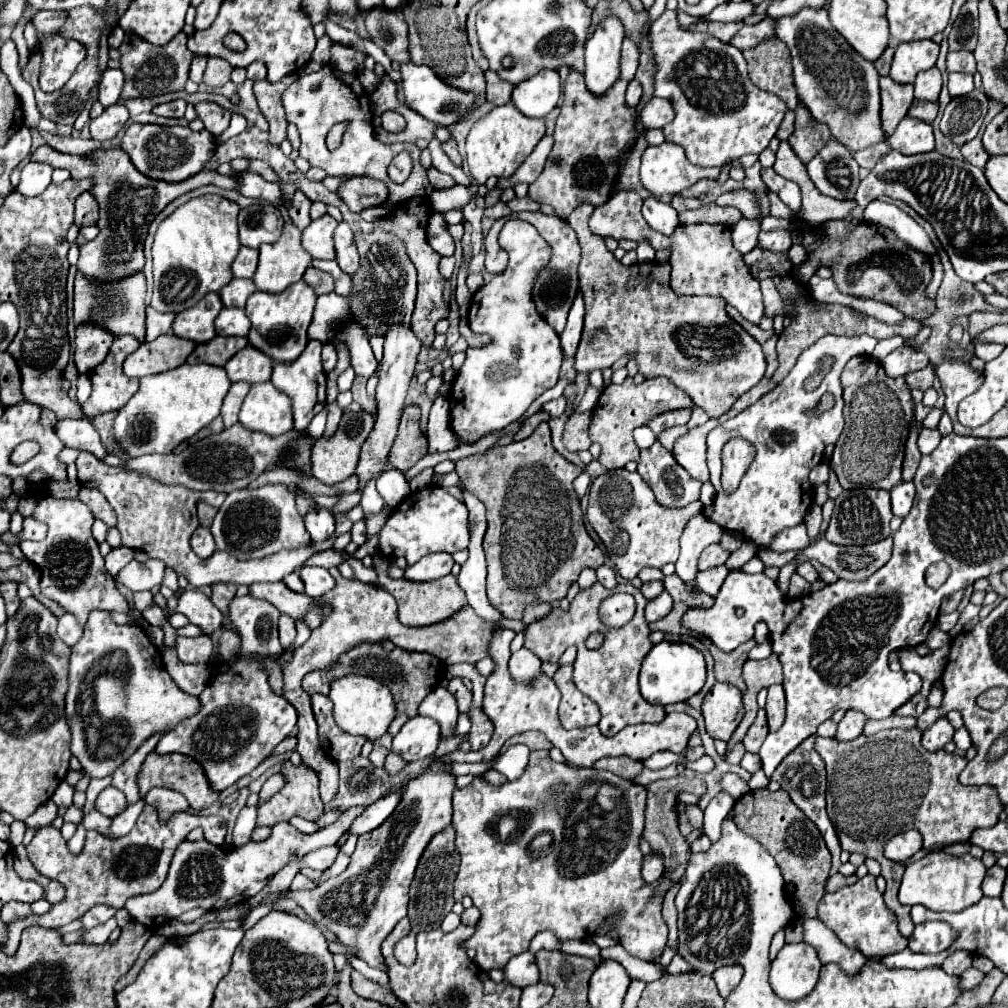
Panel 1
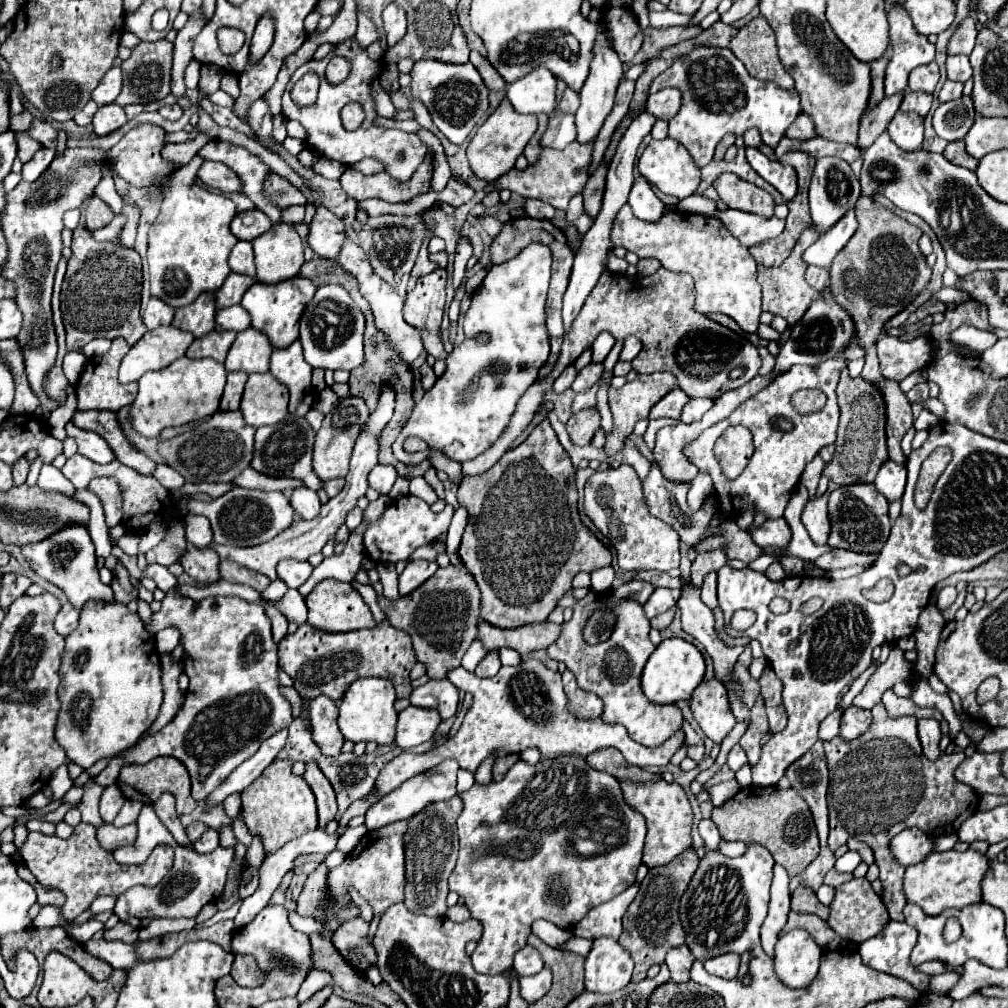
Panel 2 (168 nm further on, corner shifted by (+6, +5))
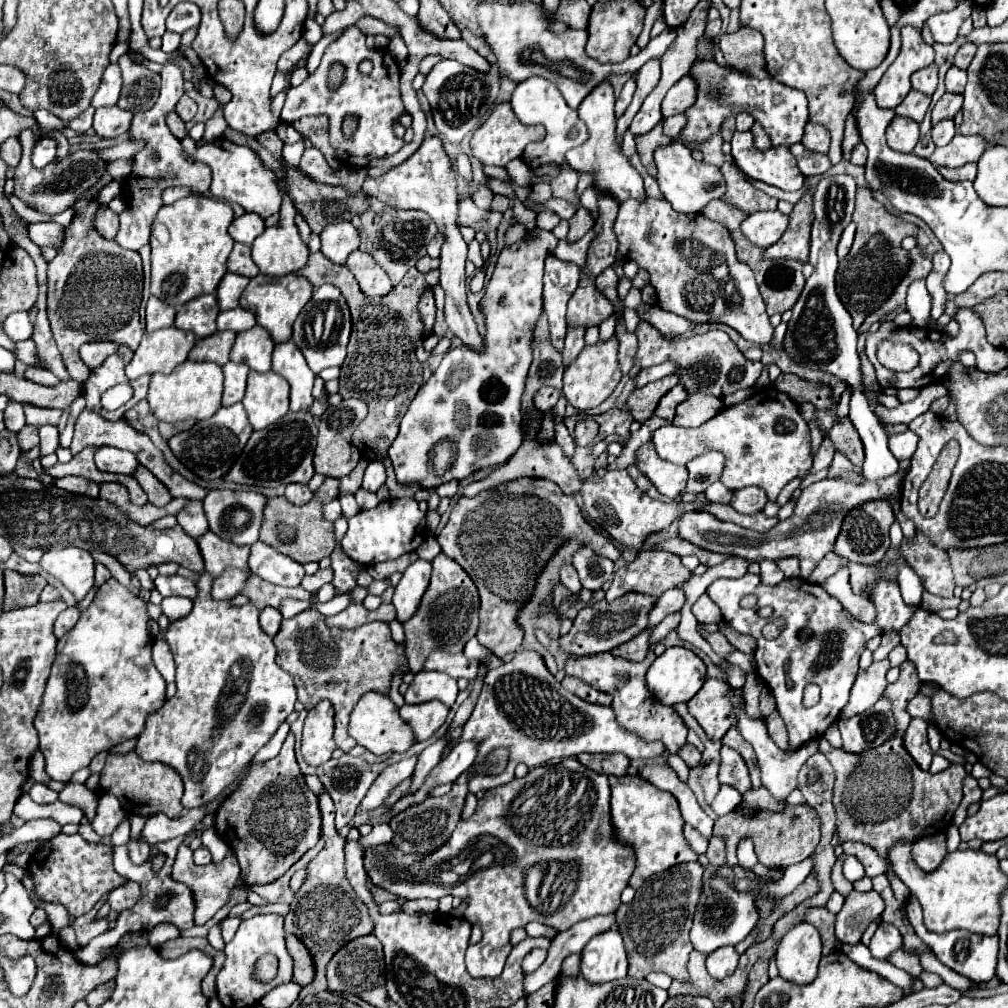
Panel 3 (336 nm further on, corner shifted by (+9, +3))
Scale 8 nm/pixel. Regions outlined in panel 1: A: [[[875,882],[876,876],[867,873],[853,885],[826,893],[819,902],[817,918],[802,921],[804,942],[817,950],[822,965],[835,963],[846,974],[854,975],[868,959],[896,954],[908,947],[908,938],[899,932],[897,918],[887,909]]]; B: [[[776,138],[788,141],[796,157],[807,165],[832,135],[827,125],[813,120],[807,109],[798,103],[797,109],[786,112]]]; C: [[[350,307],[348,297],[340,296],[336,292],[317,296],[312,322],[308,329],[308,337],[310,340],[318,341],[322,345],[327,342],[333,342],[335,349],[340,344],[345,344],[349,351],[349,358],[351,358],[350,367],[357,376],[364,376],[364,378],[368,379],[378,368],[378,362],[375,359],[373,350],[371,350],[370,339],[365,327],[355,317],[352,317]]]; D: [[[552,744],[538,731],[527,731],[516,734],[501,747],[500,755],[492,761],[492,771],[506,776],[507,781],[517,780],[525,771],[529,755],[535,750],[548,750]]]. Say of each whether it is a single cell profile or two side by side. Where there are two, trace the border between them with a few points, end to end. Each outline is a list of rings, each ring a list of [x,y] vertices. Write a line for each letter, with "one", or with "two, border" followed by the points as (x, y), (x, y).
A: two, border (817, 918), (841, 941), (851, 948), (857, 949), (867, 959)
B: two, border (794, 110), (794, 129), (788, 140)
C: one
D: two, border (531, 751), (522, 743), (517, 743), (508, 747), (500, 755)

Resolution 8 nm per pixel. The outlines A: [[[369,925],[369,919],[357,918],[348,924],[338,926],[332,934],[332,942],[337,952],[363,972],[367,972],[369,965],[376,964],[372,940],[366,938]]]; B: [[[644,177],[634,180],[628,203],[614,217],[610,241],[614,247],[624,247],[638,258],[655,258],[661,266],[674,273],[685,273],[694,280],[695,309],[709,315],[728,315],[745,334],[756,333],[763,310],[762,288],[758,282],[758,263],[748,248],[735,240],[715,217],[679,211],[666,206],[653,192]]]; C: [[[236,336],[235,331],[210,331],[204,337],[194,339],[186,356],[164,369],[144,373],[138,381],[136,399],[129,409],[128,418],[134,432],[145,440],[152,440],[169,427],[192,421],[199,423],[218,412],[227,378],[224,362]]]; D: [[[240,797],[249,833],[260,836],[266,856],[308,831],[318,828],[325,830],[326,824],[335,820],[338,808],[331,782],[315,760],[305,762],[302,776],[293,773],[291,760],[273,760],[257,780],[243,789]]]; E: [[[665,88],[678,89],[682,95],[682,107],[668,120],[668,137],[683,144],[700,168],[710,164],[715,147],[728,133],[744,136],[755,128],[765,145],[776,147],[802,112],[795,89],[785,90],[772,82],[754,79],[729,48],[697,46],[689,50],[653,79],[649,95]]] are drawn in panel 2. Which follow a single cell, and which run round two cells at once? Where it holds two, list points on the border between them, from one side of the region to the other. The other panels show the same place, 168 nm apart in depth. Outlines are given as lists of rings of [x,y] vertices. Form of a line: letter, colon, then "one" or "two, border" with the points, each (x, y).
A: one
B: two, border (628, 201), (633, 214), (649, 222), (659, 220), (666, 206)
C: two, border (185, 356), (190, 358), (209, 357), (223, 364)
D: two, border (302, 775), (315, 798), (318, 827)
E: one

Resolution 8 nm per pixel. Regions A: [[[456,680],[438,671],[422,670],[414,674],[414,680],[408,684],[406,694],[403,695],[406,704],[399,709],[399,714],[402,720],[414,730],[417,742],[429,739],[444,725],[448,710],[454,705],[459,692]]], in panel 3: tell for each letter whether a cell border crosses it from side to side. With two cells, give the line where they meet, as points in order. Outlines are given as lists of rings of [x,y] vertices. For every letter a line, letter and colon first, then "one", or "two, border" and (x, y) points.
A: two, border (406, 704), (419, 703), (436, 698), (448, 708)

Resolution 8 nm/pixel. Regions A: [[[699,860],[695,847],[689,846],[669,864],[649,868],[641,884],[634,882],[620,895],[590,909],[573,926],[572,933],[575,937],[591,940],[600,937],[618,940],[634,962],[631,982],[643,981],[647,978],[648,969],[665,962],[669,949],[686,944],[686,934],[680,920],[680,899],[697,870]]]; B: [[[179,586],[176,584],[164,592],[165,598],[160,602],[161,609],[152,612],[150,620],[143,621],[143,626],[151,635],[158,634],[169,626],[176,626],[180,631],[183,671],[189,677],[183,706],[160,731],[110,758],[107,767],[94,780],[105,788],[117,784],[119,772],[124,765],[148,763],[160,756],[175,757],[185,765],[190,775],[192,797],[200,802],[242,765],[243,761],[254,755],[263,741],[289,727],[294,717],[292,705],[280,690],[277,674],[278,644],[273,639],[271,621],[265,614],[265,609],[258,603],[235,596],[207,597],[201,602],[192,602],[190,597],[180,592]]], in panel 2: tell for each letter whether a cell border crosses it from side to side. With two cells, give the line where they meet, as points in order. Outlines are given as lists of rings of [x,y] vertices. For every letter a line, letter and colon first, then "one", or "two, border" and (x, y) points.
A: two, border (640, 884), (634, 898), (622, 915), (621, 931), (618, 940)
B: one

